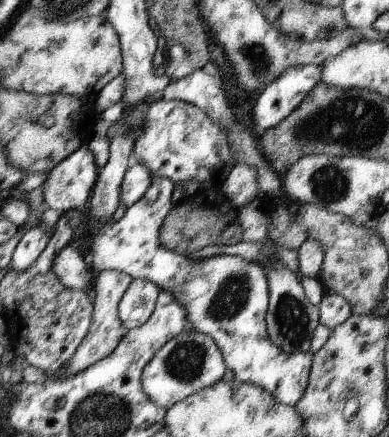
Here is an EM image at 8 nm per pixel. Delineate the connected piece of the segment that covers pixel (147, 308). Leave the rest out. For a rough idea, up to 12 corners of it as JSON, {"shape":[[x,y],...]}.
{"shape":[[136,278],[121,301],[124,329],[149,322],[161,296],[152,281]]}

